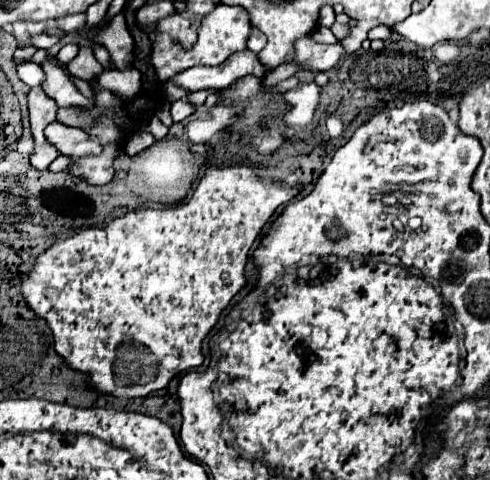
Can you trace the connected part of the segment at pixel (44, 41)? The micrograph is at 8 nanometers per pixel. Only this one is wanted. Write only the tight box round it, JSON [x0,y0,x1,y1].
[31,34,61,50]

